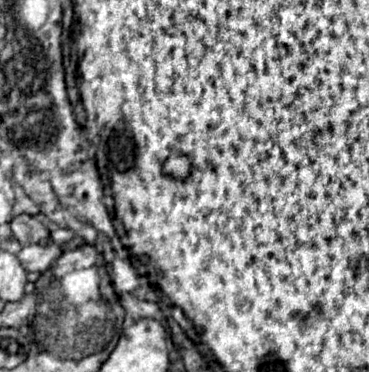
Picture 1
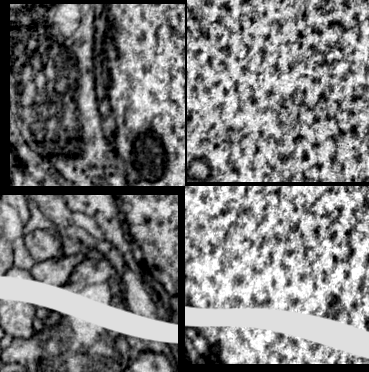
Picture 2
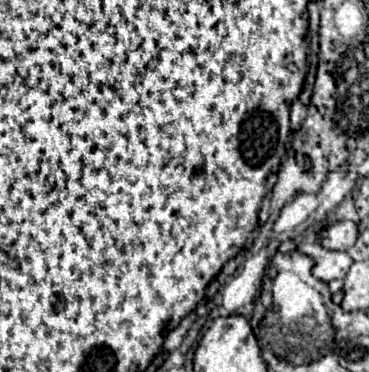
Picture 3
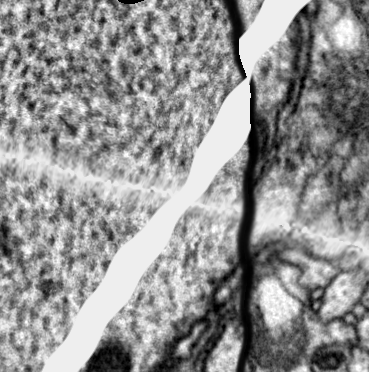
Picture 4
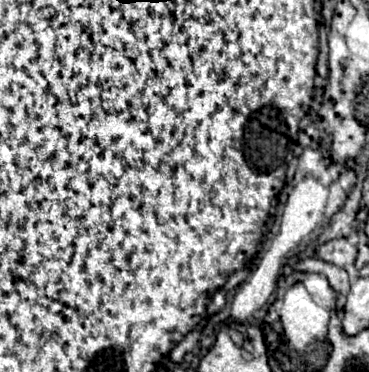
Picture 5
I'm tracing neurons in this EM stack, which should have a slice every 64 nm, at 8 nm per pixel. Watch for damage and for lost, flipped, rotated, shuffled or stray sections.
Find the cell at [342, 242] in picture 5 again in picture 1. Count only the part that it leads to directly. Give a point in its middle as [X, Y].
[24, 228]

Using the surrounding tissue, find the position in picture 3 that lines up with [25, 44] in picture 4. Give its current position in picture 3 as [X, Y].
[46, 58]

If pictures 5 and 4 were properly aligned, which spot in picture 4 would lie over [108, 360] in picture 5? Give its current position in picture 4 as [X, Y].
[113, 350]

